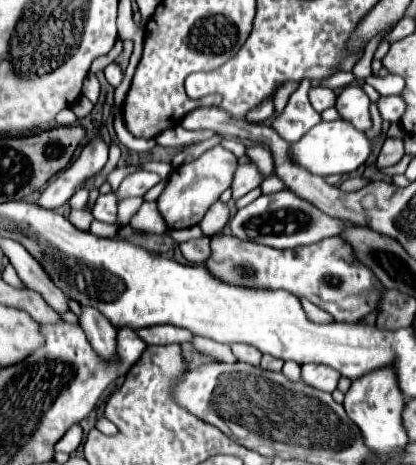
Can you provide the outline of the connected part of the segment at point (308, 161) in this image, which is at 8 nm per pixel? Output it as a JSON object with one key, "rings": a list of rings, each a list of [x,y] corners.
{"rings":[[[337,119],[337,121],[331,121],[331,123],[321,121],[305,137],[301,137],[301,141],[291,143],[291,157],[297,163],[305,165],[311,173],[321,175],[321,177],[357,171],[357,167],[361,167],[369,159],[371,151],[373,151],[373,147],[371,147],[371,139],[367,137],[367,133],[355,129],[345,119]]]}

